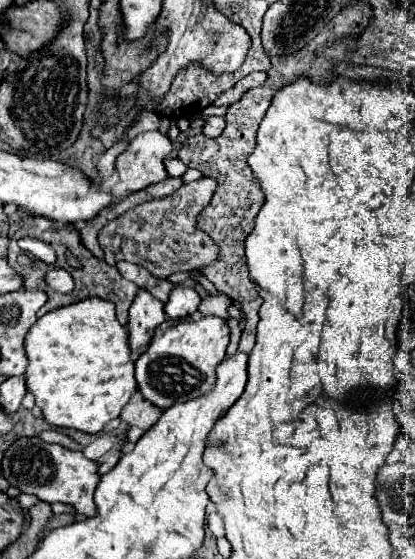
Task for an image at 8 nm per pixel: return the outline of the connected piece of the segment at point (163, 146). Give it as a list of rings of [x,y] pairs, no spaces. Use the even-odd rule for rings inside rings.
[[[160,131],[136,135],[116,159],[120,183],[112,187],[114,199],[122,197],[126,191],[140,191],[148,185],[164,181],[168,177],[164,159],[170,155],[170,151],[172,143]]]

